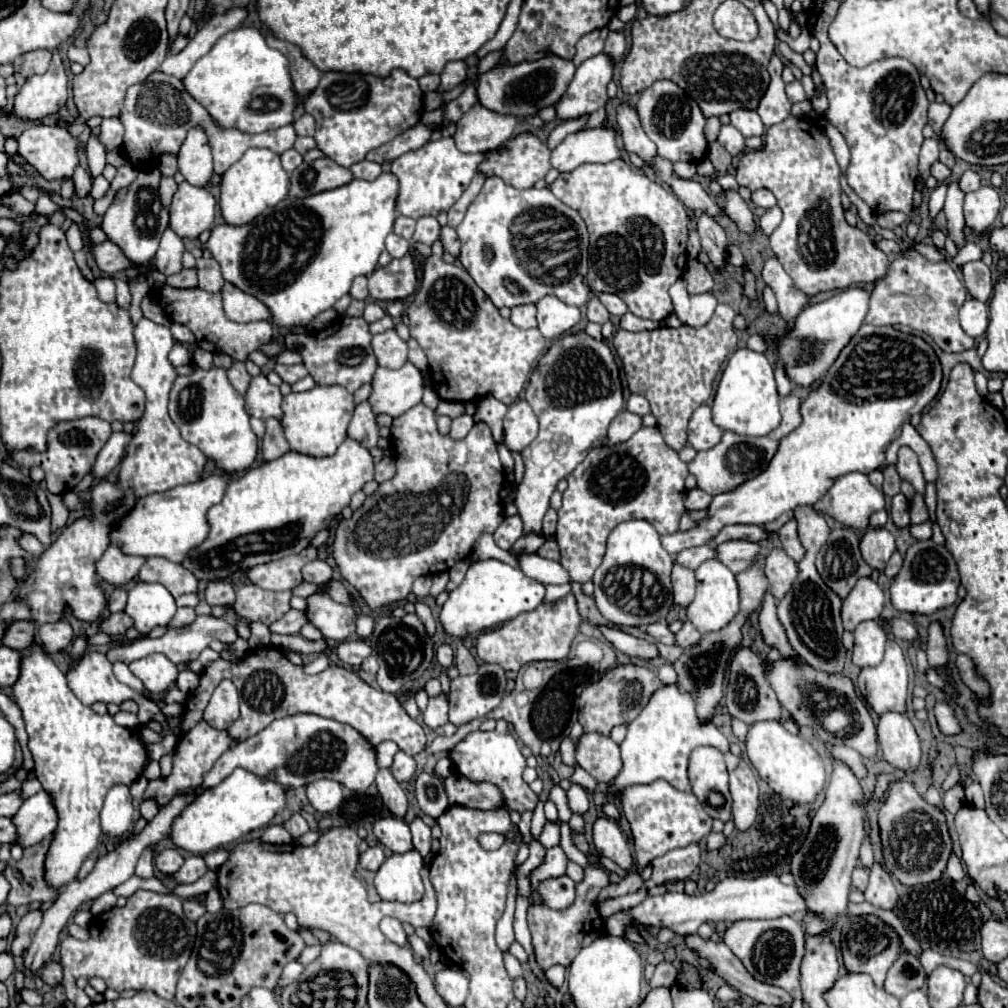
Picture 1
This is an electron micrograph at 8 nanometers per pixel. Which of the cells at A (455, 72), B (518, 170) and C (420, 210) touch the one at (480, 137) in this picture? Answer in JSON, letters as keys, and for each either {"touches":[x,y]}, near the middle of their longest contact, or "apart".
{"A":"apart","B":{"touches":[502,143]},"C":{"touches":[465,152]}}

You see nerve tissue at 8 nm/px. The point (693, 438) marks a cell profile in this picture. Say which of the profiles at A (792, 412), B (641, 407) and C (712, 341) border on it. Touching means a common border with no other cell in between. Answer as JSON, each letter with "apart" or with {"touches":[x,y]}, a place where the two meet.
{"A":{"touches":[713,445]},"B":"apart","C":{"touches":[689,419]}}

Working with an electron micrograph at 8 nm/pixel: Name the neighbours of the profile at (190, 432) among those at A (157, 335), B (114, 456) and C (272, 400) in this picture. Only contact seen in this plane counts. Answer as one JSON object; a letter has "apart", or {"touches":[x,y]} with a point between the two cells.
{"A":{"touches":[178,427]},"B":"apart","C":{"touches":[244,406]}}

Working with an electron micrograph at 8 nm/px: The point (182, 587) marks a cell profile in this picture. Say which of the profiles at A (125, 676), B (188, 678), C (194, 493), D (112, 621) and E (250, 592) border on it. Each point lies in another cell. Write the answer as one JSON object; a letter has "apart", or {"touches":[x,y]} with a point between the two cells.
{"A":"apart","B":"apart","C":{"touches":[163,557]},"D":"apart","E":"apart"}

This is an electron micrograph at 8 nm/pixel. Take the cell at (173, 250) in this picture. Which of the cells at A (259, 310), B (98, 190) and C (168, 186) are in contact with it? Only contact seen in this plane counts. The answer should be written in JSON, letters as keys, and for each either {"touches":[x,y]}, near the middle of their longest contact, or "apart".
{"A":"apart","B":"apart","C":"apart"}

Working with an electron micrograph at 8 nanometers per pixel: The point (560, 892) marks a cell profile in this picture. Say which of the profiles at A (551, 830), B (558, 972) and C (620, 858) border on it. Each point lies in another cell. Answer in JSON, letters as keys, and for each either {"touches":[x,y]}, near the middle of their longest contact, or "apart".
{"A":"apart","B":"apart","C":"apart"}

